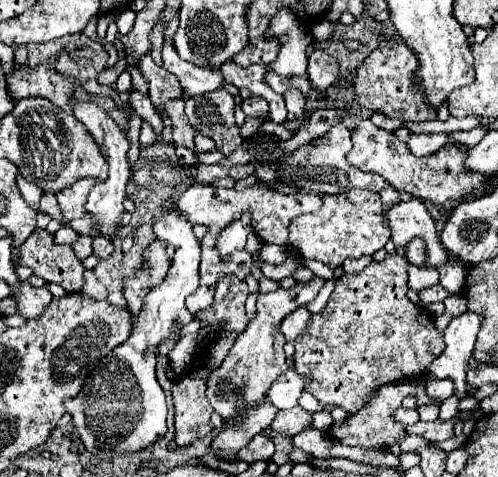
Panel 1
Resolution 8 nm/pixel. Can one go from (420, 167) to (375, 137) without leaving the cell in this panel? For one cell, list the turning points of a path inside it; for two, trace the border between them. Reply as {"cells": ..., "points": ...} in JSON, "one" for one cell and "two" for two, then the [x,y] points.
{"cells":"one","points":[[388,158],[384,143]]}

